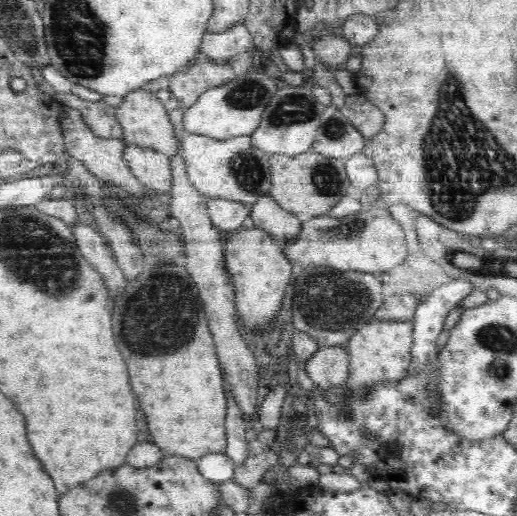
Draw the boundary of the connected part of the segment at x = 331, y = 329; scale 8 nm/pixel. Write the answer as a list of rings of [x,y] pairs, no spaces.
[[[307,265],[307,270],[299,270],[299,274],[295,276],[292,316],[294,328],[316,340],[319,349],[327,346],[347,349],[349,339],[365,324],[375,319],[375,312],[379,310],[385,298],[384,285],[377,278],[377,274],[370,272],[341,270],[331,265]]]

